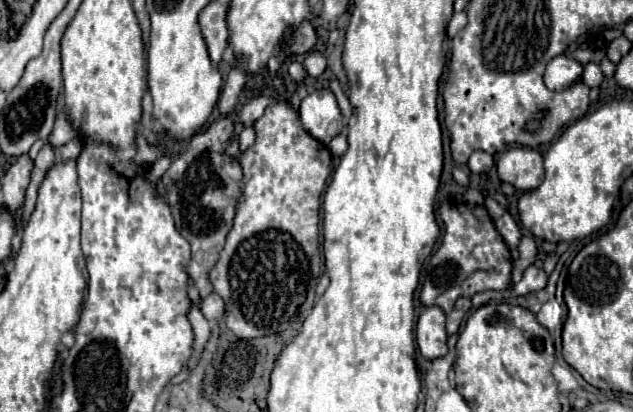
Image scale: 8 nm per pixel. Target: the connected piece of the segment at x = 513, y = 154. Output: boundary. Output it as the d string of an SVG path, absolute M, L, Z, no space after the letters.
M514 147L500 155L498 163L498 177L518 191L530 191L540 185L544 179L544 159L540 151L528 147Z

